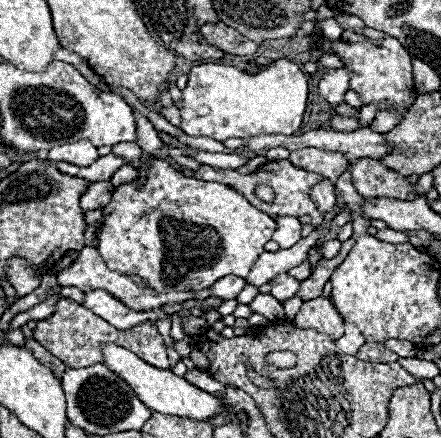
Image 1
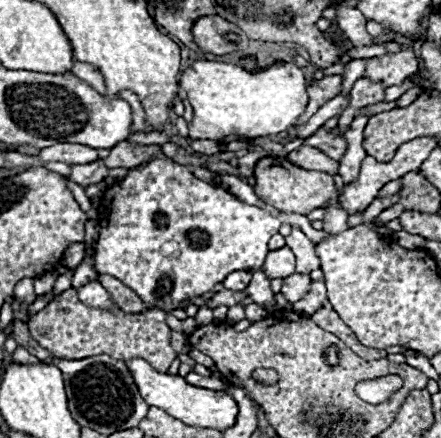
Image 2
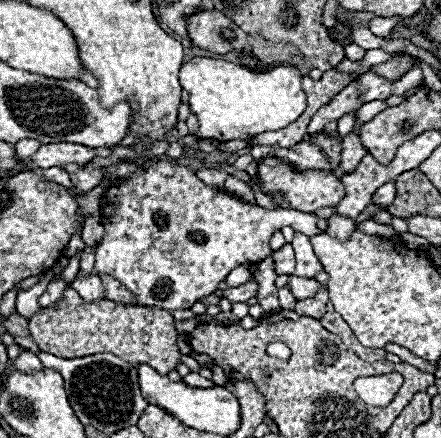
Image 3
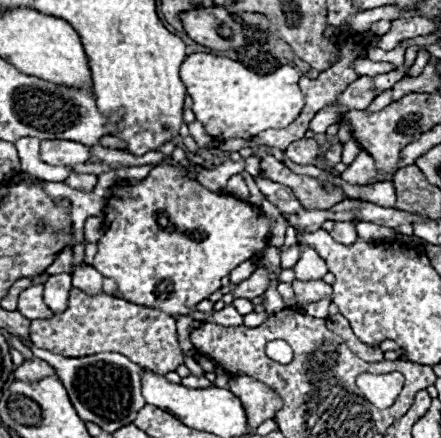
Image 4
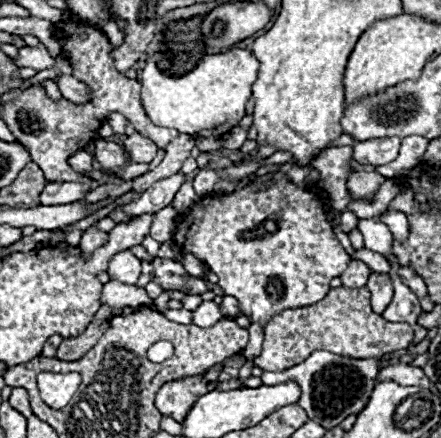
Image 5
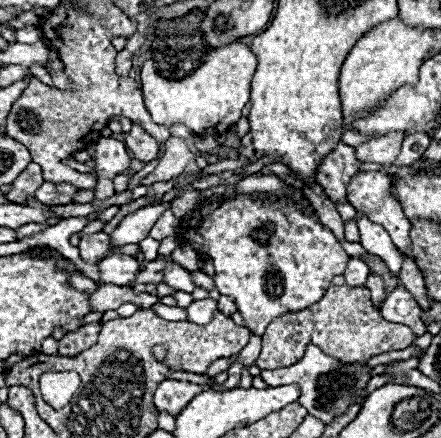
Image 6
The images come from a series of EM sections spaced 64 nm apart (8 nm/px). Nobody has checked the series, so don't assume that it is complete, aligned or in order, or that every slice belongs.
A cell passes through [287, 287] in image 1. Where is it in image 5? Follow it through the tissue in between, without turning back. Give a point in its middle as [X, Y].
[119, 295]

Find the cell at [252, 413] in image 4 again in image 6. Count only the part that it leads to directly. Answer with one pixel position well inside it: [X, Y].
[172, 395]

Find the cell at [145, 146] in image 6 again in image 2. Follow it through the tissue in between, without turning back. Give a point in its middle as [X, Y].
[306, 157]

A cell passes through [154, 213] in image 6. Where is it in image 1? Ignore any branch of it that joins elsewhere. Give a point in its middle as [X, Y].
[390, 291]

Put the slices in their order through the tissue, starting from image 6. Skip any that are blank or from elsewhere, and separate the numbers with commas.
6, 5, 4, 3, 2, 1

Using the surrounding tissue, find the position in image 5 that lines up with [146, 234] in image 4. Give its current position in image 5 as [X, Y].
[294, 234]

